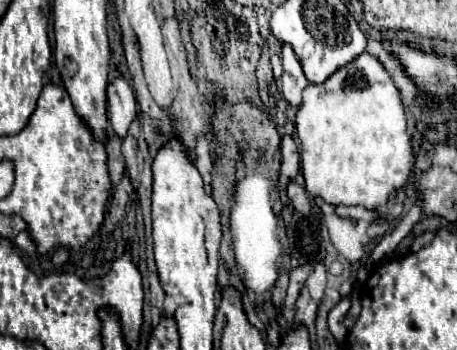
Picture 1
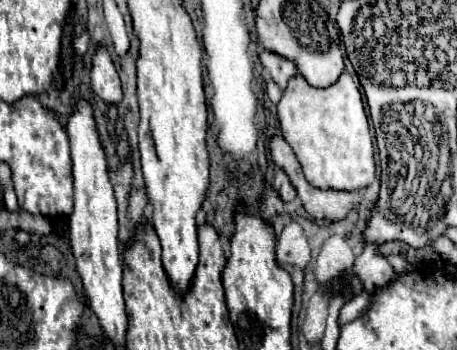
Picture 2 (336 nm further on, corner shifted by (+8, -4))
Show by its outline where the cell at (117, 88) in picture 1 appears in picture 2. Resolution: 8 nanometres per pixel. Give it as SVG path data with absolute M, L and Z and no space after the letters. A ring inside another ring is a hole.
M100 45L92 57L92 67L90 67L90 87L92 91L104 99L108 105L120 103L122 101L122 87L120 87L120 77L116 71L116 65L112 61L112 55L104 45Z

